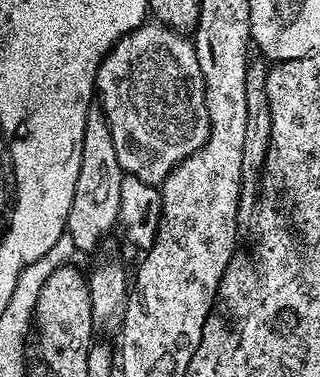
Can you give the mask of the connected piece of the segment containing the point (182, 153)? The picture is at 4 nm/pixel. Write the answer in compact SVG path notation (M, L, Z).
M159 20L145 21L143 26L119 38L96 69L95 93L114 136L114 152L118 152L118 164L125 174L132 174L146 184L159 187L178 163L206 144L210 120L202 68L198 68L193 39Z

